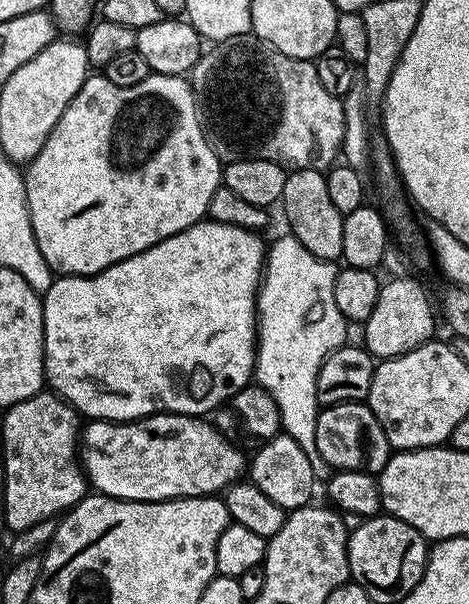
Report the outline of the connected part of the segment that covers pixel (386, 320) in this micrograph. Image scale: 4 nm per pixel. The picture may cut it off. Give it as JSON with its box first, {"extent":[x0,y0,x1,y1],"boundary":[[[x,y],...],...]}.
{"extent":[361,279,436,360],"boundary":[[[390,279],[382,283],[380,297],[372,308],[372,317],[361,328],[364,346],[375,360],[400,357],[420,345],[431,342],[434,335],[436,307],[430,304],[430,295],[414,279]]]}

